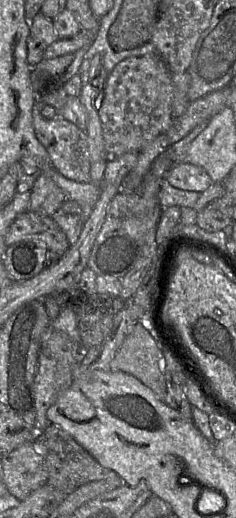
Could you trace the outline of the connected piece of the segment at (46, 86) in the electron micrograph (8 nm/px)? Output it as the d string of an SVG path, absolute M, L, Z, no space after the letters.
M89 46L74 53L52 59L42 59L31 67L30 80L35 102L43 102L79 73Z

